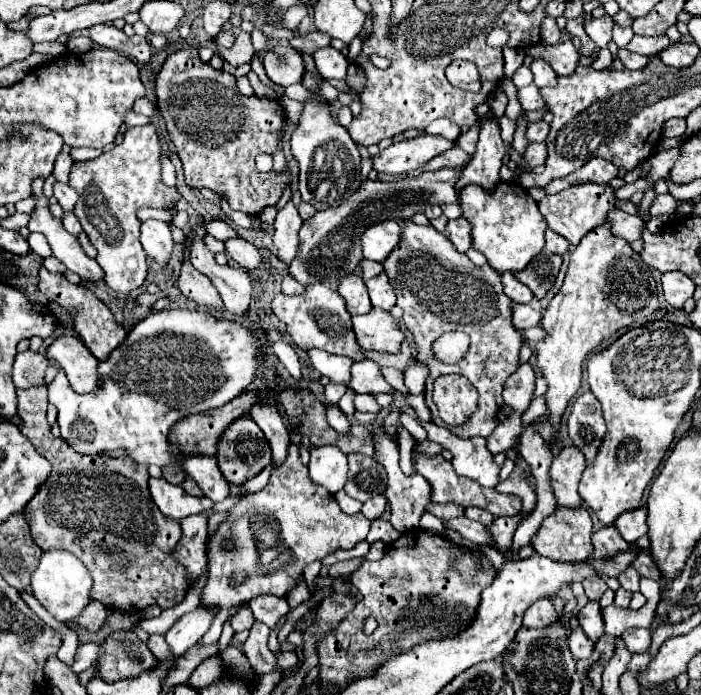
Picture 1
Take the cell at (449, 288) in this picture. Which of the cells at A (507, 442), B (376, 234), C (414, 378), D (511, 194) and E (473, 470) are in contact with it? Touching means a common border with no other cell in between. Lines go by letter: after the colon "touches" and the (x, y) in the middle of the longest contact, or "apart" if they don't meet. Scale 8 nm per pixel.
A: touches (493, 429)
B: touches (397, 244)
C: touches (428, 373)
D: touches (493, 268)
E: touches (455, 434)

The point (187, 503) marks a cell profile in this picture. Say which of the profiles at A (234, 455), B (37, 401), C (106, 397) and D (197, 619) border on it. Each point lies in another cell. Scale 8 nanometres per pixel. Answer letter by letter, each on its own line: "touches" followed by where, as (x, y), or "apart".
A: apart
B: touches (157, 505)
C: touches (209, 498)
D: apart

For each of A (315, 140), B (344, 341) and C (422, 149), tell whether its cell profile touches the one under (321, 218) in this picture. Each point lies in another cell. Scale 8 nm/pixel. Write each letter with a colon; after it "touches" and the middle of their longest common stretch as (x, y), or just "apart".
A: touches (343, 200)
B: touches (323, 283)
C: touches (407, 175)

